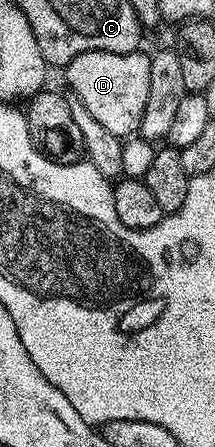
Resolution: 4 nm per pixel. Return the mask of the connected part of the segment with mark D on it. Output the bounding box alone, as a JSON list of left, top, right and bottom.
[64,51,150,139]

